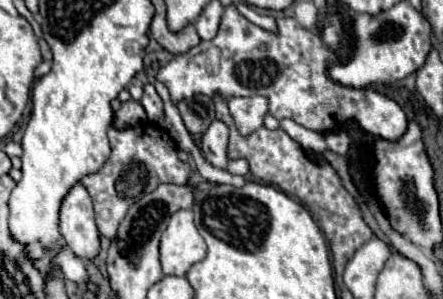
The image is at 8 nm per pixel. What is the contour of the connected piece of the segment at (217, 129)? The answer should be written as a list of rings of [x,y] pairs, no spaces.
[[[213,121],[209,125],[209,129],[205,131],[203,135],[203,141],[201,141],[201,153],[203,157],[215,165],[215,167],[221,167],[225,169],[227,167],[227,141],[229,141],[229,129],[225,123],[221,121]]]

